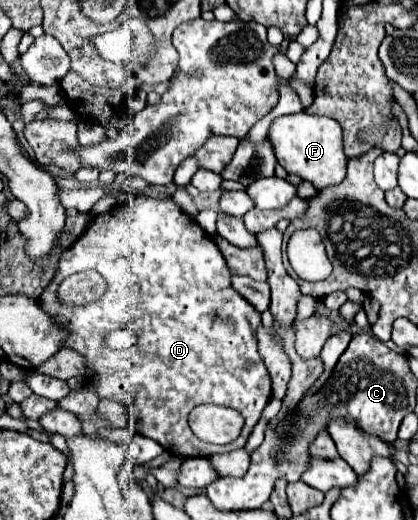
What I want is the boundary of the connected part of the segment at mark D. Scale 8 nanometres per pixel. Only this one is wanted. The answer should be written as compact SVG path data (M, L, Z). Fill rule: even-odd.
M134 197L126 205L116 205L110 211L92 217L86 231L60 255L58 271L40 299L46 311L70 329L66 347L84 355L92 367L94 377L88 385L94 387L100 399L122 401L130 409L132 429L136 433L158 441L166 451L178 457L210 457L244 447L264 405L272 397L272 381L258 353L256 333L260 327L260 313L232 287L232 277L214 239L200 229L196 219L182 213L172 199ZM86 269L94 269L104 277L108 285L106 293L88 305L62 303L56 293L62 279ZM112 329L130 329L138 337L136 345L126 351L104 349L102 337ZM204 403L236 409L246 421L242 435L228 445L200 441L188 427L188 413Z

